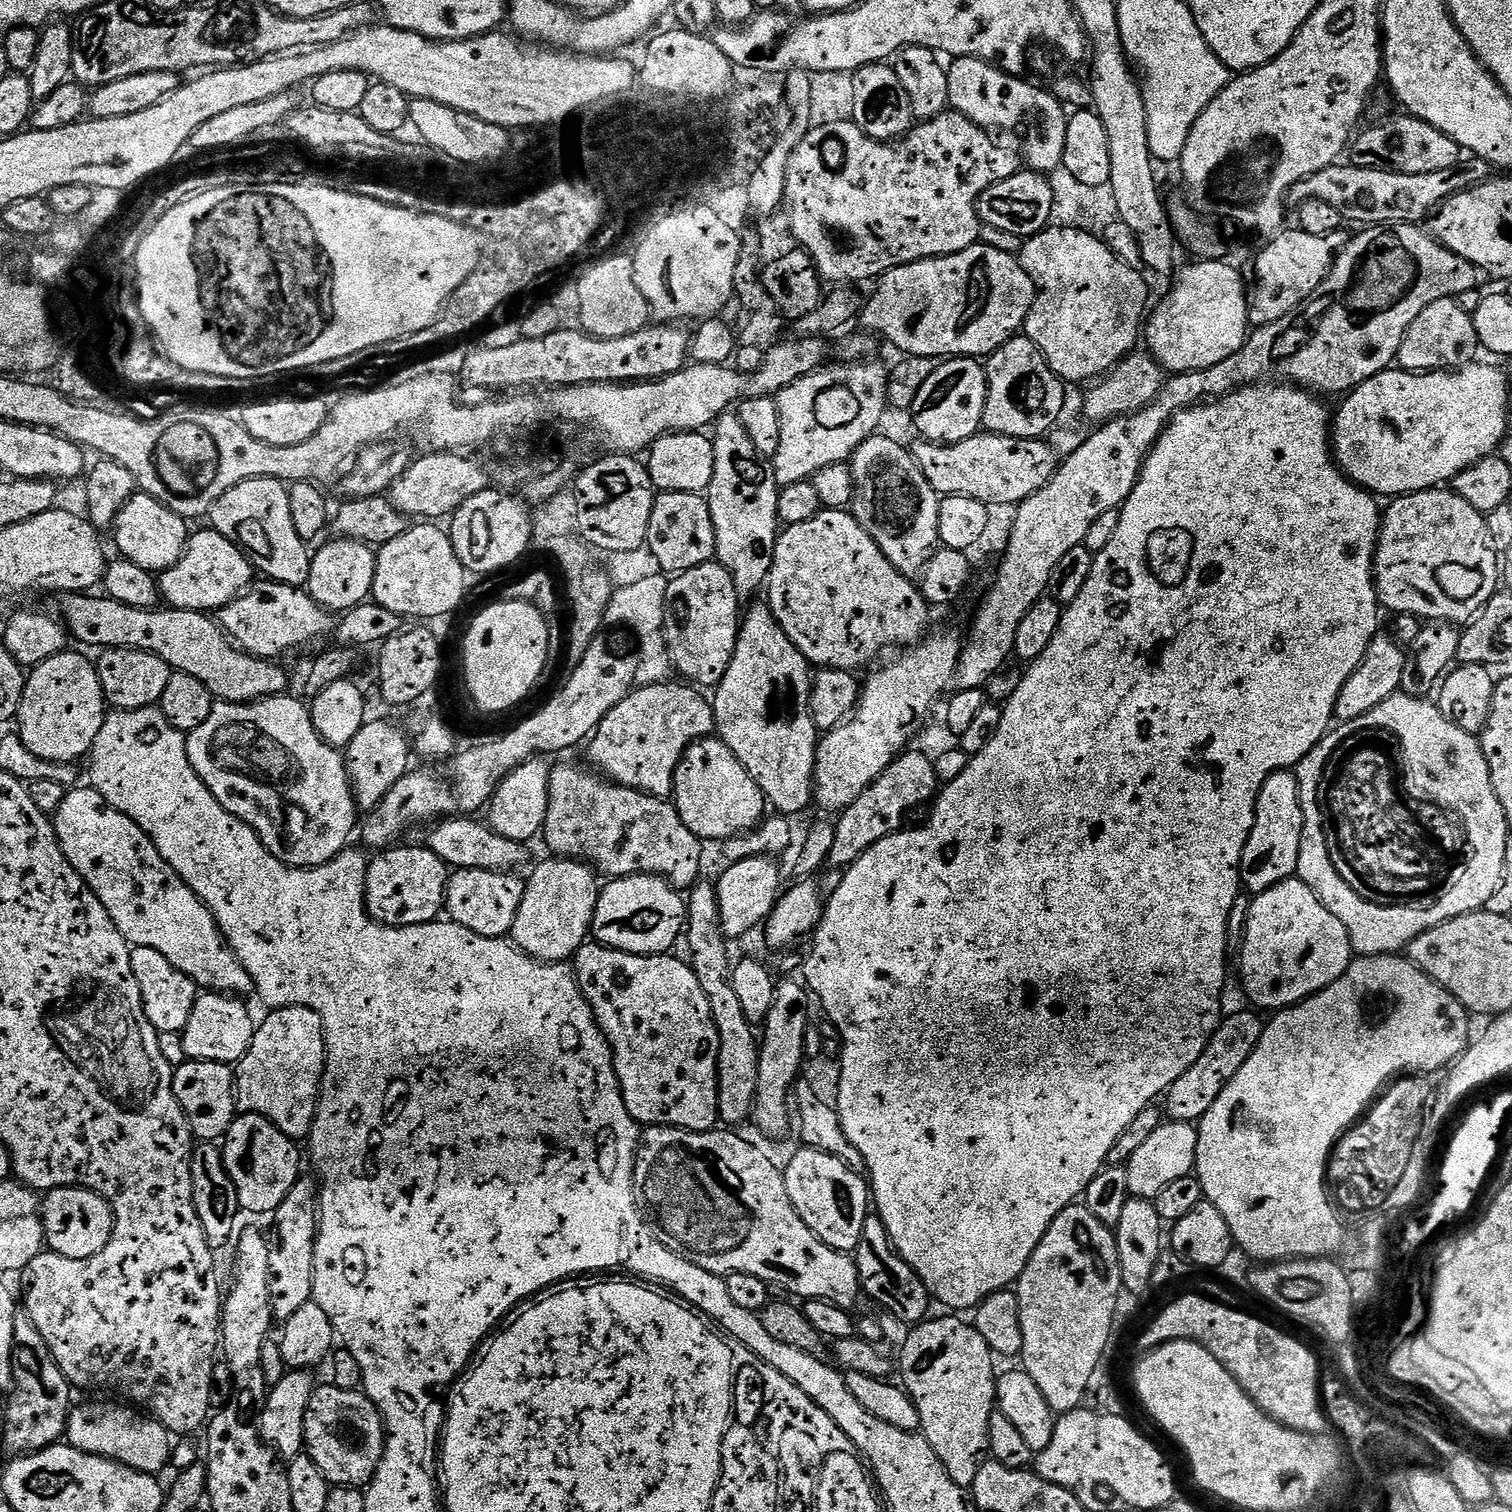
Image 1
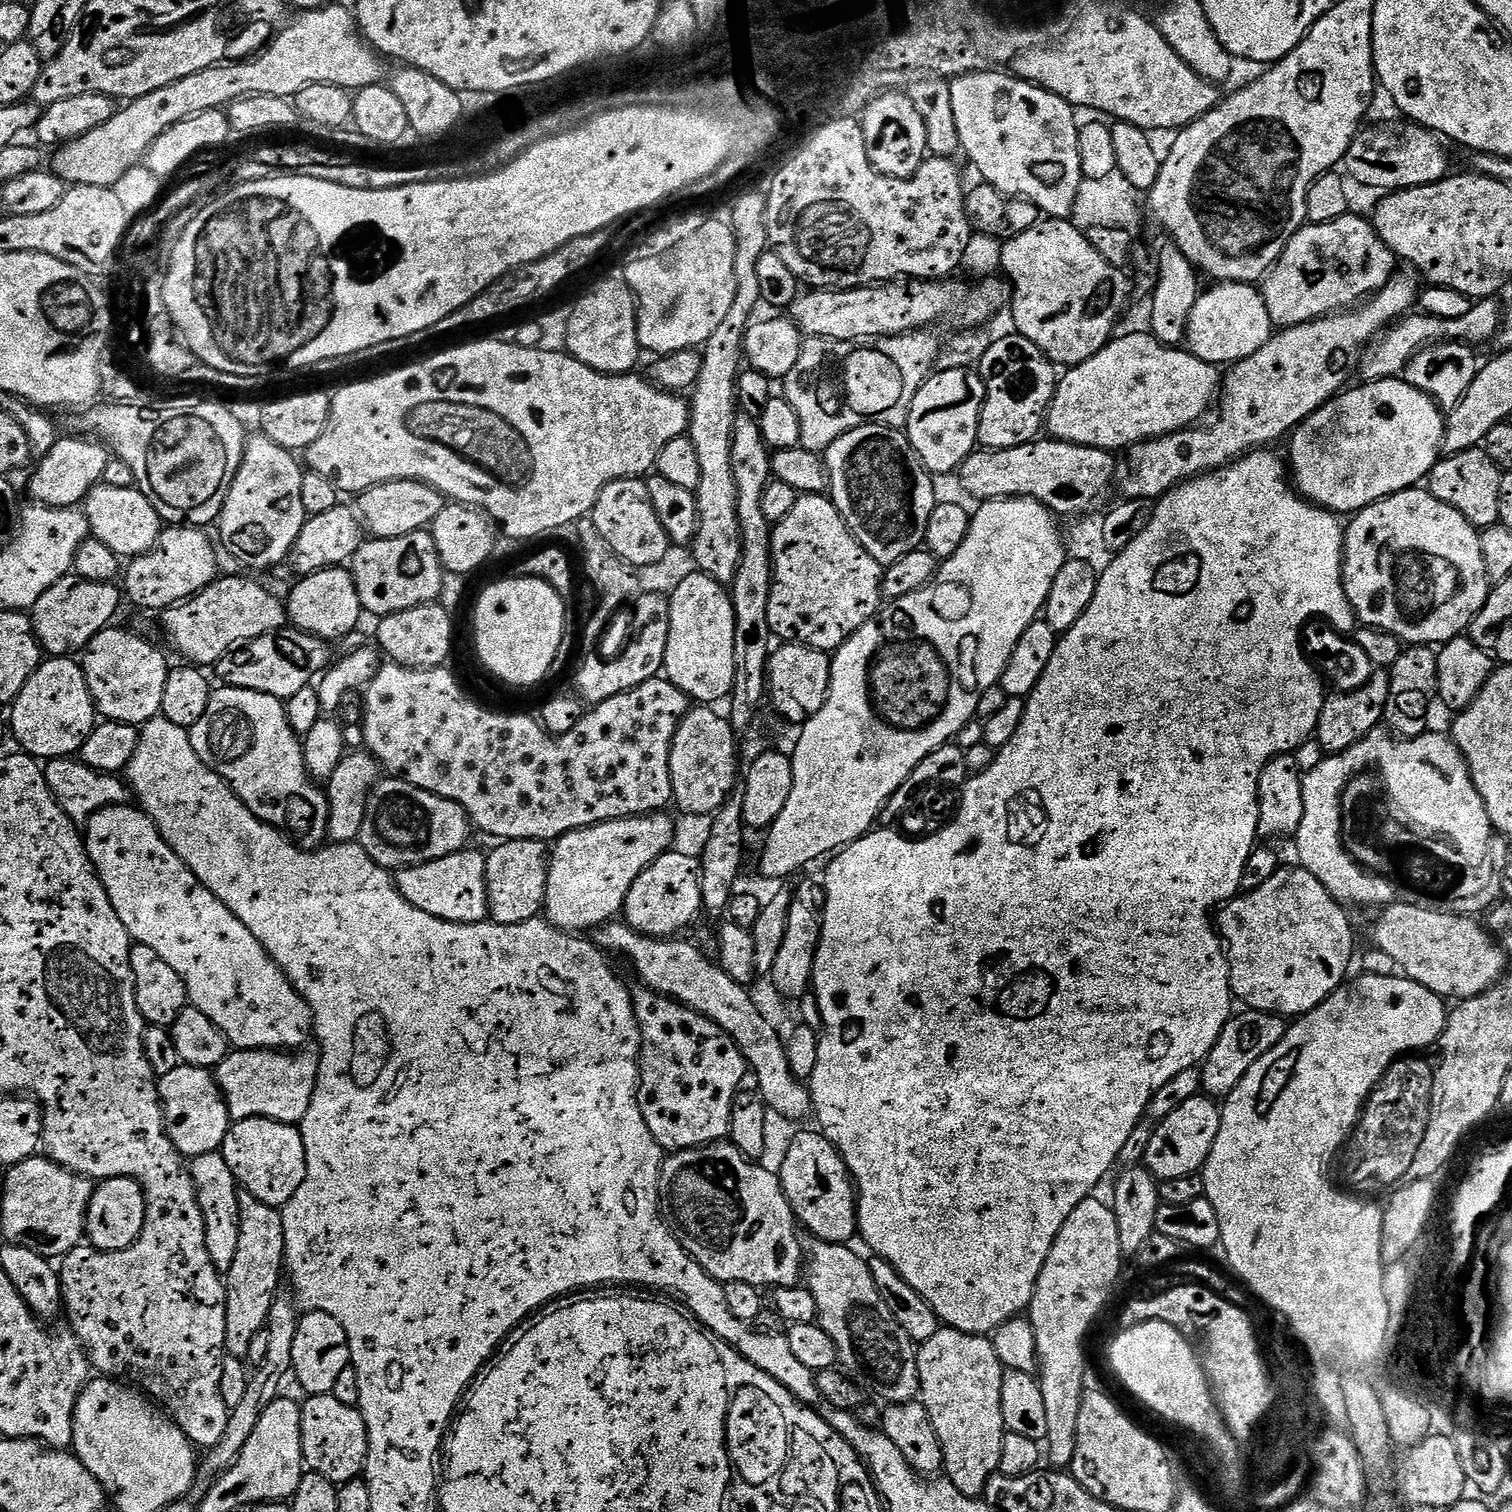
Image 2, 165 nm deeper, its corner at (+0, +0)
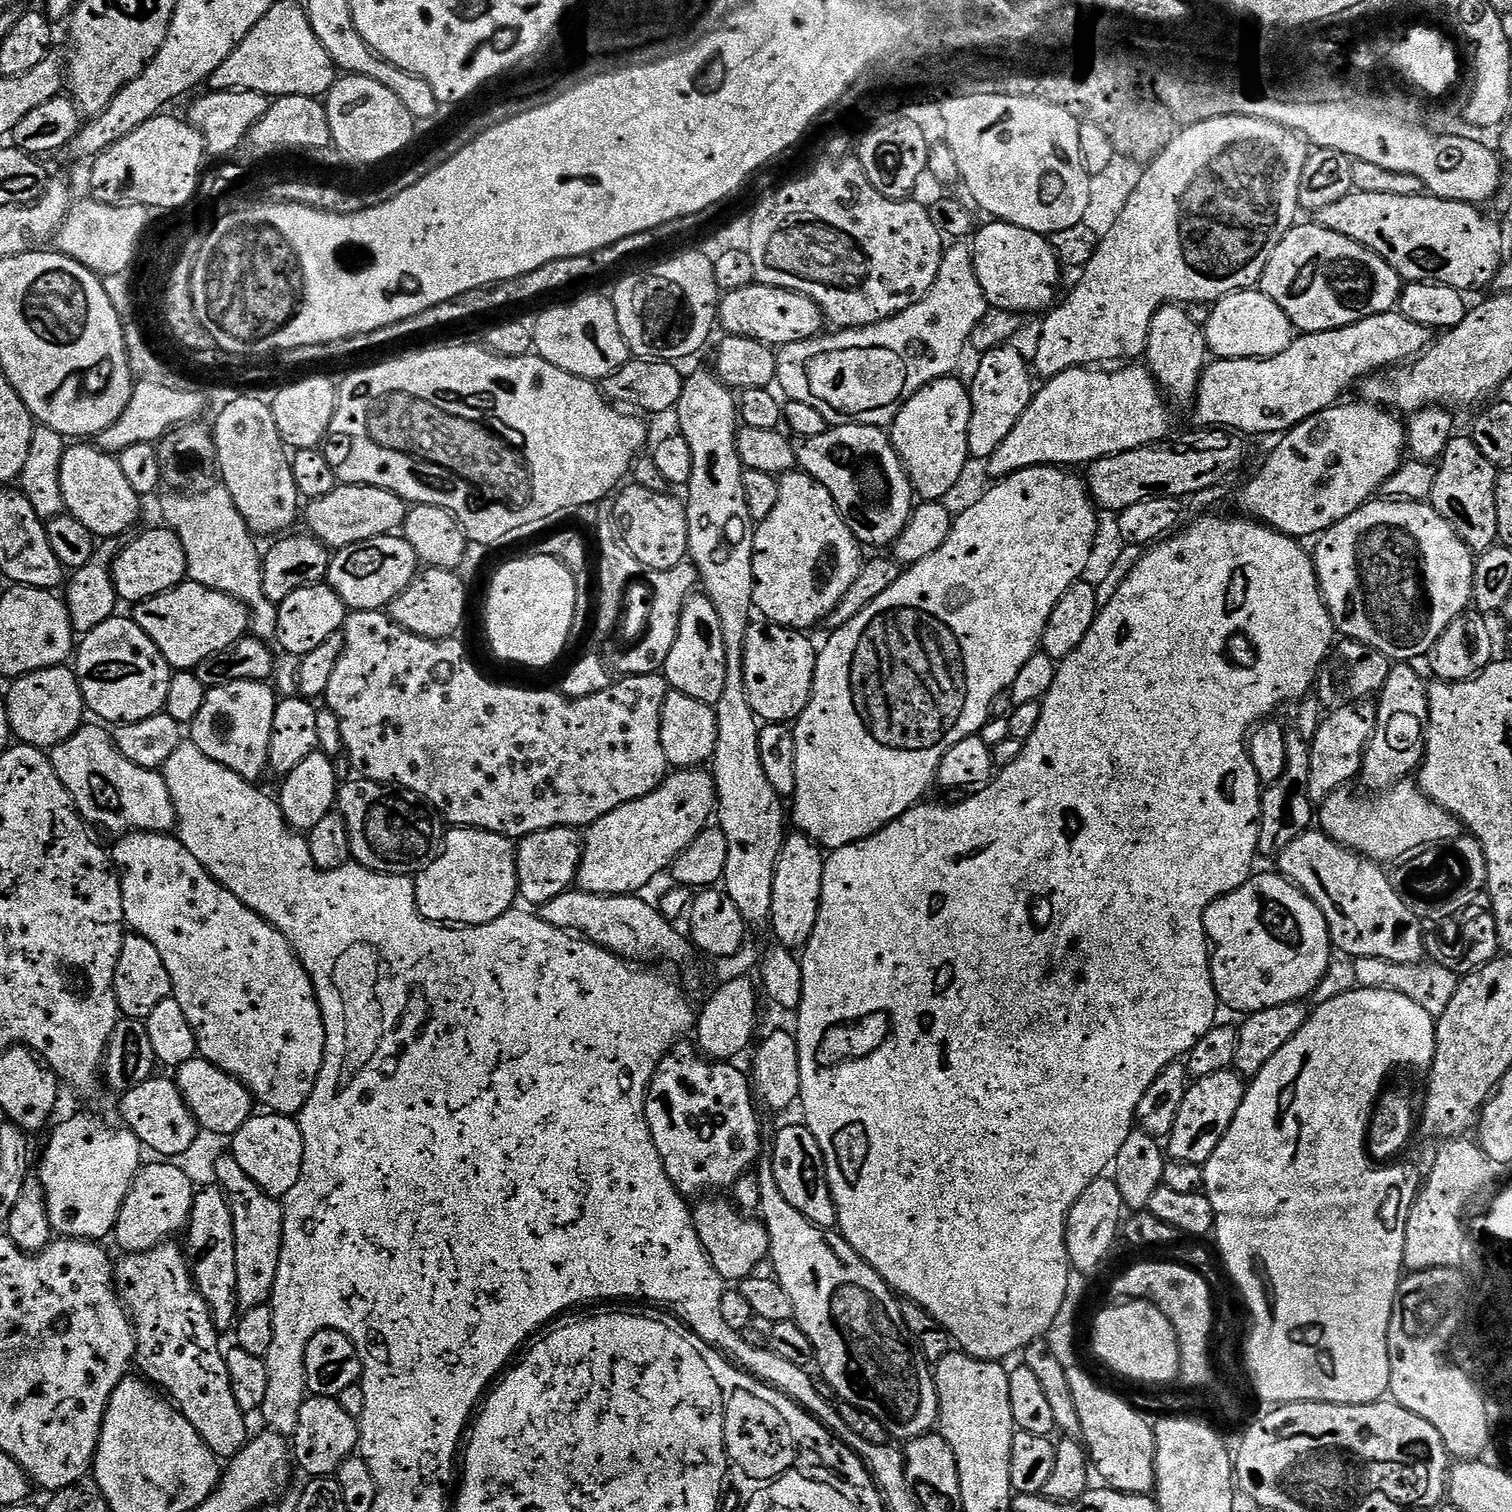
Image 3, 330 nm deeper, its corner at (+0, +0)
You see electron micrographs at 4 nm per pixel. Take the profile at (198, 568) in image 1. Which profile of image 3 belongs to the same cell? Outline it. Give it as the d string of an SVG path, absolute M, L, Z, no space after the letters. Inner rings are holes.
M167 526L141 531L136 540L130 542L111 565L113 586L121 601L129 600L132 606L154 594L168 592L183 584L187 572L186 552L175 531Z

